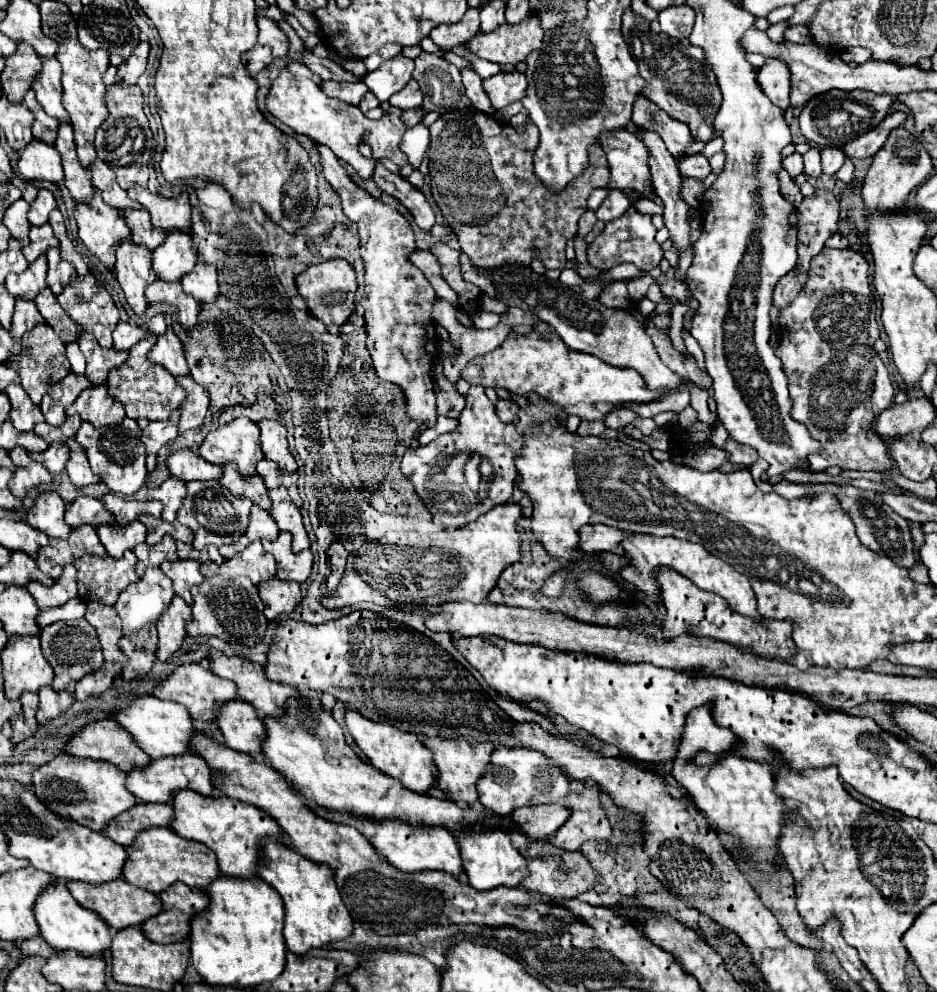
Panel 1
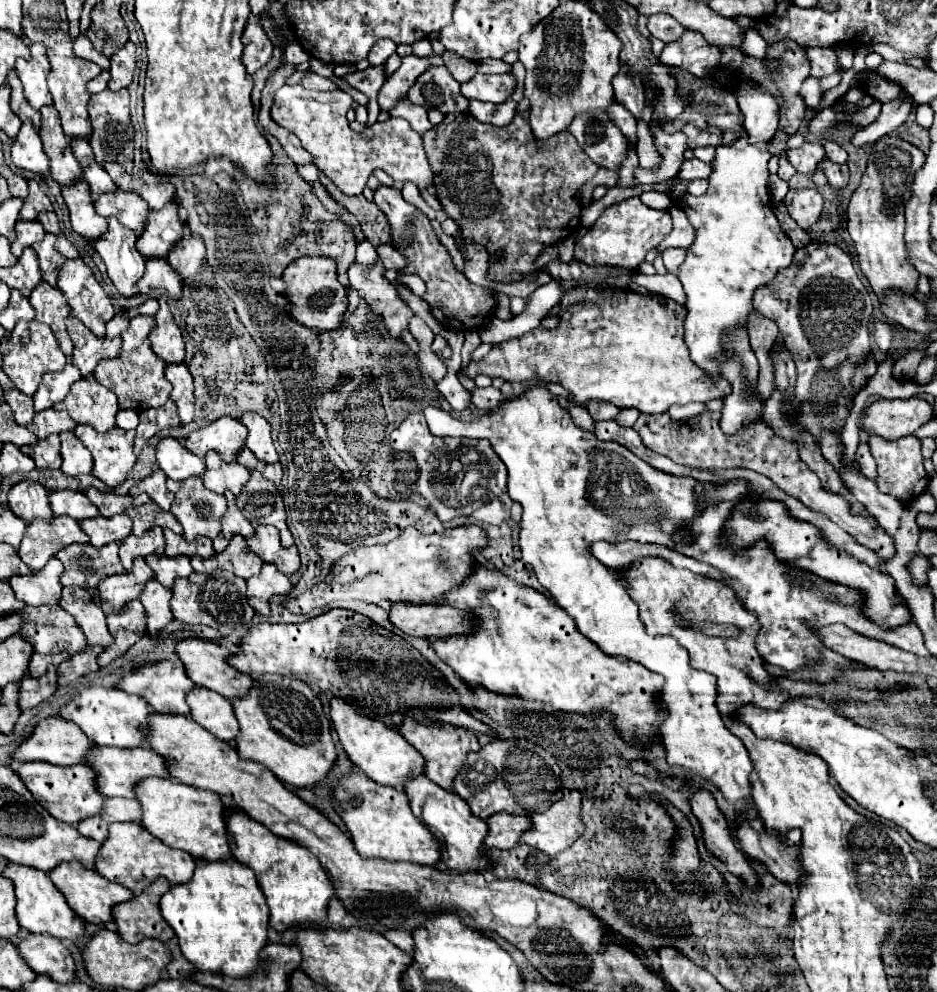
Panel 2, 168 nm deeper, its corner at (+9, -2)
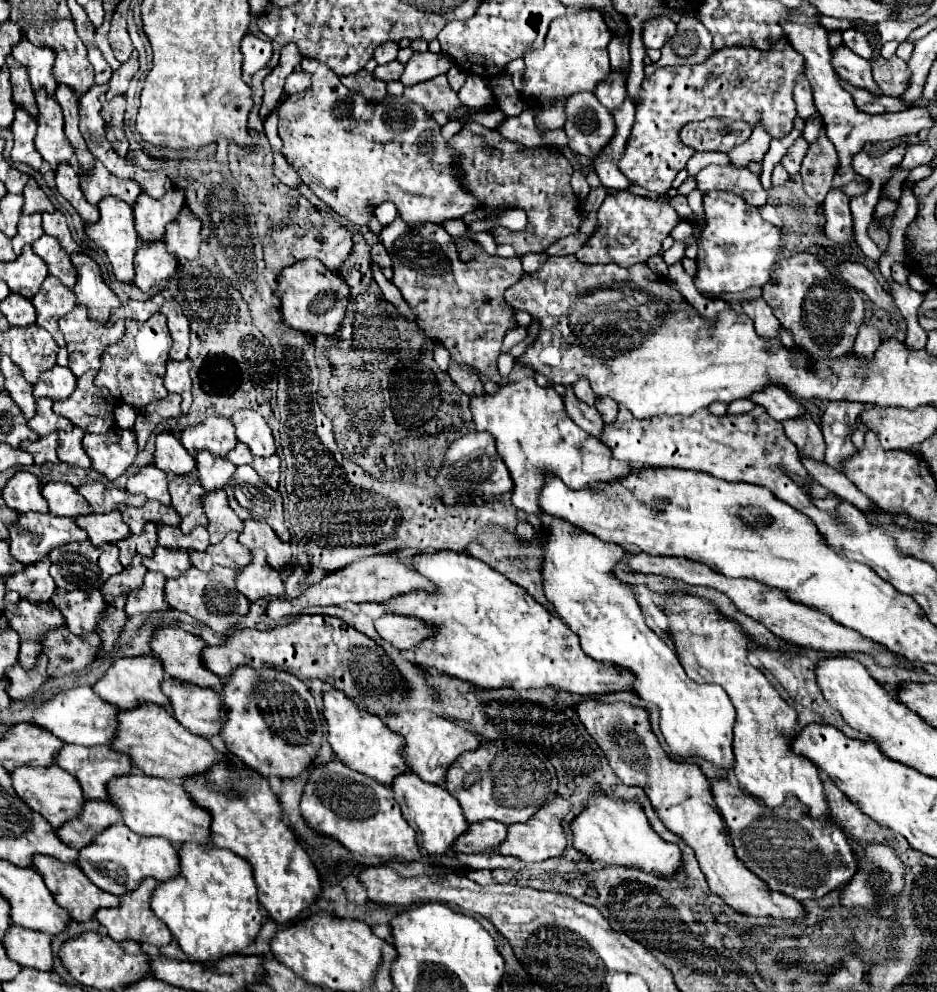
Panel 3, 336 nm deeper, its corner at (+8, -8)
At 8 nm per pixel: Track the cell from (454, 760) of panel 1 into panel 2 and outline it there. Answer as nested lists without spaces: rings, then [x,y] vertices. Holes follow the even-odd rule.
[[[410,716],[404,718],[404,722],[398,726],[400,734],[424,756],[424,776],[428,780],[432,780],[434,784],[438,784],[444,790],[452,790],[452,782],[458,774],[458,770],[462,768],[466,754],[480,750],[478,738],[472,730],[464,730],[464,728],[456,728],[452,724],[440,724],[440,722],[418,722]]]

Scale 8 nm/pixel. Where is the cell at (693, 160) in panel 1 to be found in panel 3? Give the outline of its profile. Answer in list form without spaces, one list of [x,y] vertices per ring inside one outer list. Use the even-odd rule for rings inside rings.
[[[705,166],[697,176],[697,188],[701,192],[709,190],[729,190],[753,202],[753,206],[763,206],[767,202],[767,192],[763,190],[759,178],[747,168],[735,166]]]

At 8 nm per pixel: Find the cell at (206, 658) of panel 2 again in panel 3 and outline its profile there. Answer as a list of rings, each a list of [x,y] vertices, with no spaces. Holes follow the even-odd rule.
[[[163,628],[155,632],[151,648],[153,654],[163,660],[165,672],[171,678],[221,692],[223,680],[213,674],[201,660],[201,652],[207,648],[207,642],[203,642],[199,636],[179,628]]]

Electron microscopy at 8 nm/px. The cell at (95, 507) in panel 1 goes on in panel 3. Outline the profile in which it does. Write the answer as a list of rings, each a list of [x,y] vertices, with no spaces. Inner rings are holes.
[[[63,482],[45,484],[43,496],[49,504],[51,514],[55,514],[55,516],[77,518],[77,516],[87,516],[93,512],[91,506],[87,506],[87,500],[83,496],[79,496],[71,484],[63,484]]]

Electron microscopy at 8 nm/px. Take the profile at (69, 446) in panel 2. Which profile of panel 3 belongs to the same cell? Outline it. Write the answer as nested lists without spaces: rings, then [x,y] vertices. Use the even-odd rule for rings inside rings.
[[[73,428],[71,432],[59,432],[59,460],[69,464],[69,466],[77,466],[83,470],[91,468],[91,460],[87,458],[81,440],[83,440],[83,430],[81,428]]]

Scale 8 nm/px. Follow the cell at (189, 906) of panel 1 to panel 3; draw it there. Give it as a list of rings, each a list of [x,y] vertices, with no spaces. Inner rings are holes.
[[[145,878],[141,882],[139,890],[121,898],[121,904],[117,908],[103,908],[103,910],[97,912],[97,920],[107,928],[109,936],[113,940],[117,940],[117,942],[135,940],[135,942],[147,942],[147,944],[153,944],[153,946],[167,946],[173,940],[167,926],[163,926],[163,922],[159,922],[159,918],[153,914],[153,910],[149,906],[155,888],[157,888],[157,880]]]

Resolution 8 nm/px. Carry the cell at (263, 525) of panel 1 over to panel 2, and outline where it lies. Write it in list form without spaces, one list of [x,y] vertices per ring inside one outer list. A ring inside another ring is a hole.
[[[226,498],[228,500],[228,510],[226,510],[226,516],[222,516],[222,530],[220,530],[220,534],[212,540],[212,544],[214,544],[214,550],[216,552],[222,552],[226,546],[228,546],[228,542],[230,542],[230,538],[234,536],[234,534],[240,534],[240,536],[244,536],[244,538],[250,538],[250,536],[254,536],[254,526],[242,516],[242,512],[238,510],[238,506],[236,506],[236,498]]]

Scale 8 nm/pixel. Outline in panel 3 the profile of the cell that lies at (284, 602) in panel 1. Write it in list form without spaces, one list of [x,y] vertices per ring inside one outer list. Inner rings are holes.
[[[251,550],[253,562],[249,568],[237,574],[237,588],[247,596],[249,602],[257,602],[261,598],[281,598],[285,594],[285,584],[275,568],[271,568],[265,560],[263,550]]]

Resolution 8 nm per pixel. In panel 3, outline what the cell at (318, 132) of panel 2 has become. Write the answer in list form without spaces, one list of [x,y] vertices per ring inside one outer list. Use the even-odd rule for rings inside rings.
[[[313,62],[311,90],[287,96],[281,104],[279,136],[283,140],[283,156],[297,170],[301,180],[325,204],[353,224],[369,224],[371,212],[385,200],[395,202],[403,220],[411,224],[441,224],[447,218],[461,218],[477,208],[477,198],[469,194],[459,180],[459,172],[451,168],[453,152],[447,148],[447,140],[439,134],[439,124],[421,106],[407,102],[403,96],[387,96],[383,104],[369,106],[361,94],[347,90],[339,82],[339,76],[321,62]]]

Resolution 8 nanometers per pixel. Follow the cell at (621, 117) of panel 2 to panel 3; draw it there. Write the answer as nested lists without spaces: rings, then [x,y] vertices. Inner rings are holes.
[[[611,72],[607,82],[601,82],[599,84],[599,90],[597,92],[597,98],[599,102],[609,110],[609,112],[615,112],[623,100],[627,98],[627,90],[625,90],[625,76],[619,74],[619,72]]]

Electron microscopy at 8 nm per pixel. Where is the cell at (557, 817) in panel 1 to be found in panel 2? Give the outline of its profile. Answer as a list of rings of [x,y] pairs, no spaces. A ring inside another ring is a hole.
[[[496,812],[486,820],[488,834],[486,834],[486,848],[512,848],[518,844],[522,832],[530,828],[528,816],[516,816],[506,812]]]

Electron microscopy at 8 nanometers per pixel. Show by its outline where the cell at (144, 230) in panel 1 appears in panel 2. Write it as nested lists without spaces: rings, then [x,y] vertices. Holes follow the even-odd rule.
[[[116,188],[114,192],[106,192],[98,200],[94,200],[94,208],[104,218],[116,216],[136,234],[142,232],[148,216],[148,204],[140,196],[134,196],[134,192],[122,192],[120,188]]]

